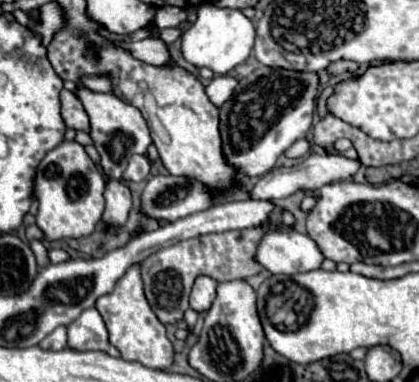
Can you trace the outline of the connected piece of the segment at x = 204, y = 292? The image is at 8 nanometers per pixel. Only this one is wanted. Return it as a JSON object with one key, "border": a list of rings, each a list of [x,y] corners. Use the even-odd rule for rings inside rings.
{"border":[[[199,276],[193,284],[193,290],[191,290],[191,308],[197,310],[197,312],[203,312],[211,306],[213,298],[217,296],[217,280],[213,280],[211,276]]]}

